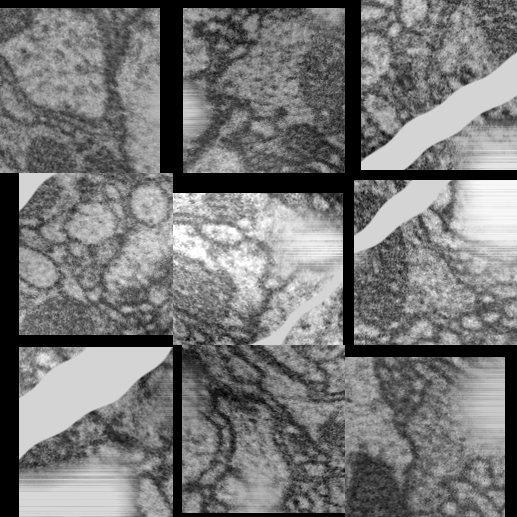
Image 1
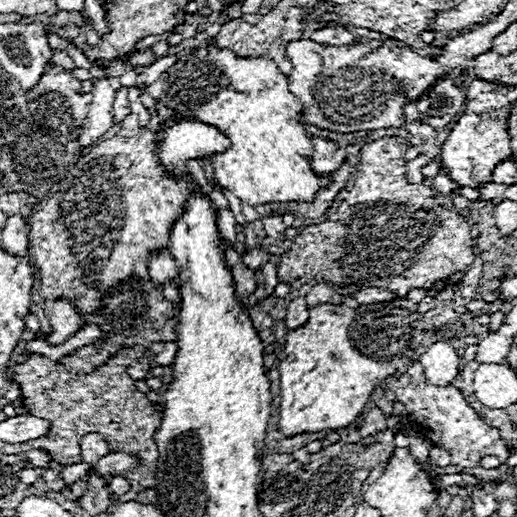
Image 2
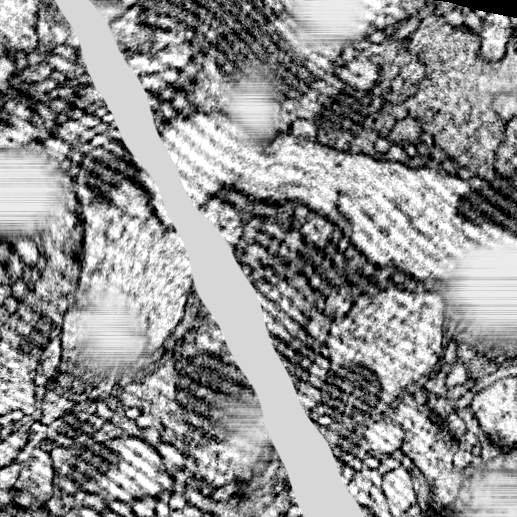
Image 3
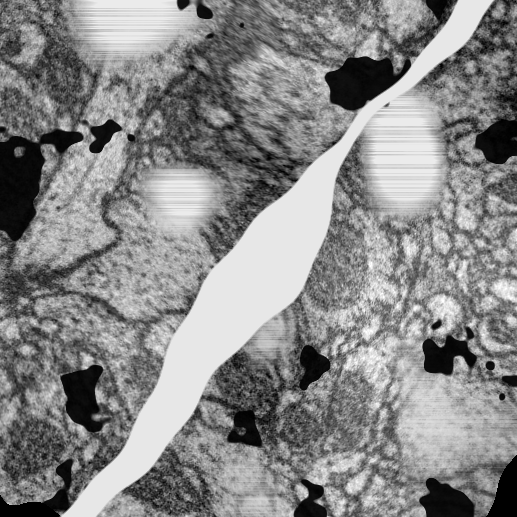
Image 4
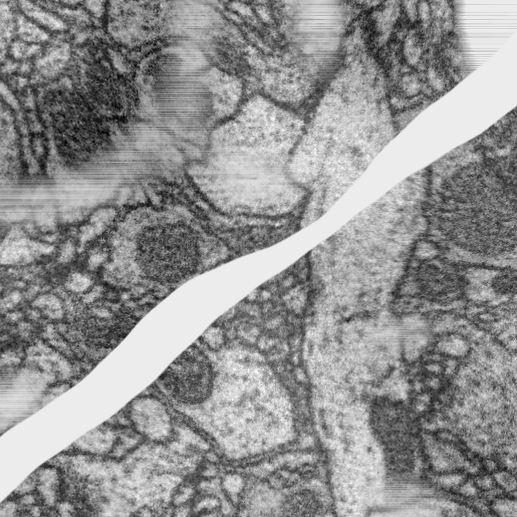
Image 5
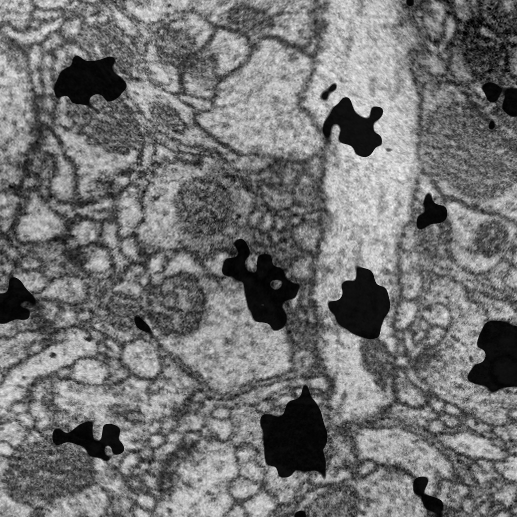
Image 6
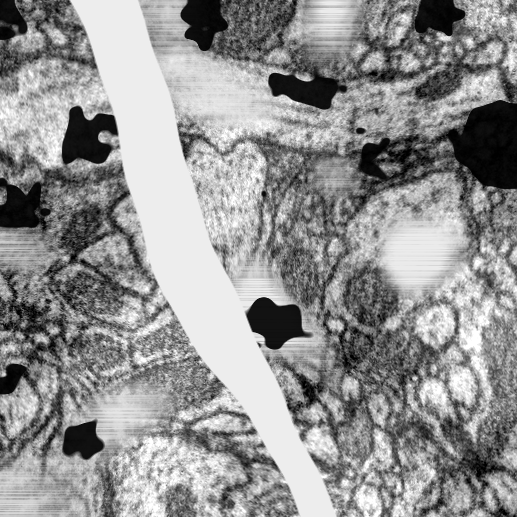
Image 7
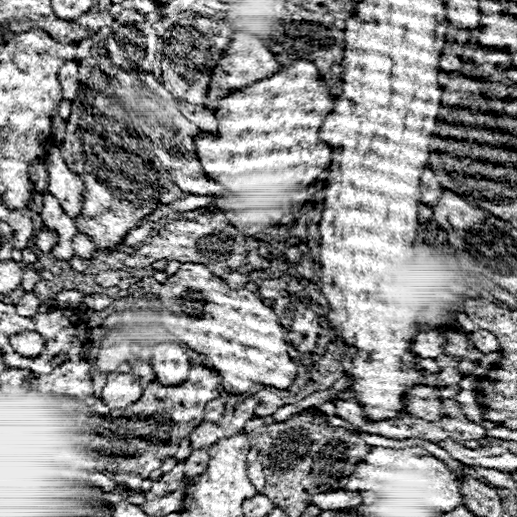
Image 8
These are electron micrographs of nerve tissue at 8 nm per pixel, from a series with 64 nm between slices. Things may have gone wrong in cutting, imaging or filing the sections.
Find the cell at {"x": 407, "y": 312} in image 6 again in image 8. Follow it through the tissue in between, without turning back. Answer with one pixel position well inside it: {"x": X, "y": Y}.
{"x": 428, "y": 345}

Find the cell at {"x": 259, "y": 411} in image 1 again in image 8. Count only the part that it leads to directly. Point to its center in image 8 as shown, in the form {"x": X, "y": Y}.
{"x": 107, "y": 152}

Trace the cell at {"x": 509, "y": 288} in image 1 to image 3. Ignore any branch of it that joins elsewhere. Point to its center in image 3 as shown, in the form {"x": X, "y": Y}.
{"x": 291, "y": 247}

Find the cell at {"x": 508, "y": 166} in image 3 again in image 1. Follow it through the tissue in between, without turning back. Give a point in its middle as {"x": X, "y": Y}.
{"x": 470, "y": 497}

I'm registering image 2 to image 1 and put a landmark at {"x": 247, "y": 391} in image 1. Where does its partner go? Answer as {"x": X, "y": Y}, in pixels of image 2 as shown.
{"x": 496, "y": 63}

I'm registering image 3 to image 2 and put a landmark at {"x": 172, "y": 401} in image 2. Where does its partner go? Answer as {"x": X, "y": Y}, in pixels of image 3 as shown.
{"x": 436, "y": 177}

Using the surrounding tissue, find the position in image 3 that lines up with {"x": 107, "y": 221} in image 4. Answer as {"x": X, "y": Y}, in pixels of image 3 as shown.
{"x": 207, "y": 209}

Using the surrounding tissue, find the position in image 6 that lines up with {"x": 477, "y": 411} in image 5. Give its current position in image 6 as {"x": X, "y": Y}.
{"x": 449, "y": 367}

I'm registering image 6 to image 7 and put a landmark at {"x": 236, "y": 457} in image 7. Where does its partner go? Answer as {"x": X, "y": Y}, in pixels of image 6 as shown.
{"x": 20, "y": 182}

